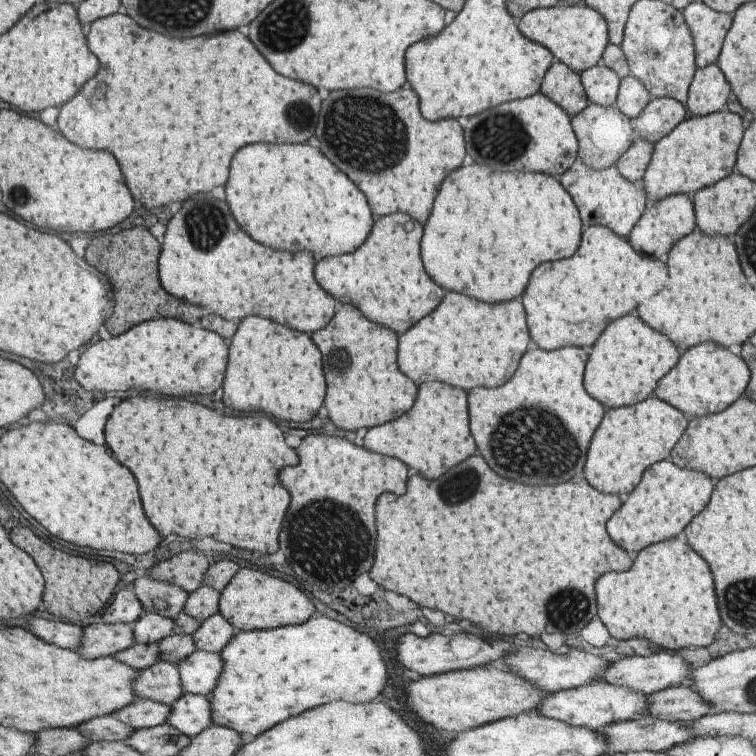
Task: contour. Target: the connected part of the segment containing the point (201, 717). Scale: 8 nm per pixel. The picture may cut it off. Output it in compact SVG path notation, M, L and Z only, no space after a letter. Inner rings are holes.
M186 693L170 704L170 708L164 724L176 728L184 736L194 737L212 725L212 704L207 696Z

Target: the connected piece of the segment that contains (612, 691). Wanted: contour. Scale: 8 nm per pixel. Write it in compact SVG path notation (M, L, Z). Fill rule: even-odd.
M597 682L581 687L564 689L549 693L535 711L544 718L553 718L566 722L570 726L598 730L606 724L624 722L624 720L637 719L646 715L648 710L648 698L644 693L632 692L624 686L614 686L608 682Z

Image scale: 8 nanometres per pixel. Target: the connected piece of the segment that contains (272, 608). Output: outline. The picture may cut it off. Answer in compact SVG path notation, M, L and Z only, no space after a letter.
M240 567L228 586L220 592L218 613L220 613L237 631L275 629L284 625L295 625L308 621L314 606L306 594L298 592L288 582L256 568Z

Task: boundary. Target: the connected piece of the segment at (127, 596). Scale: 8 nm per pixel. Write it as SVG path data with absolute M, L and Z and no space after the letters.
M123 584L120 592L116 592L115 599L104 608L100 620L106 624L133 623L143 614L142 604L133 585Z

